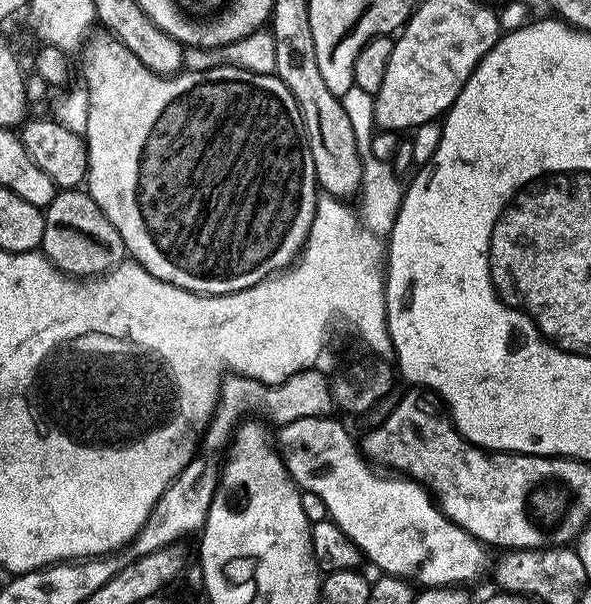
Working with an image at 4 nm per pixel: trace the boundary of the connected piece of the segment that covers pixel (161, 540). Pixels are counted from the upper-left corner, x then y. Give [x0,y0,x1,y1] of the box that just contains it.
[128,458,220,558]

